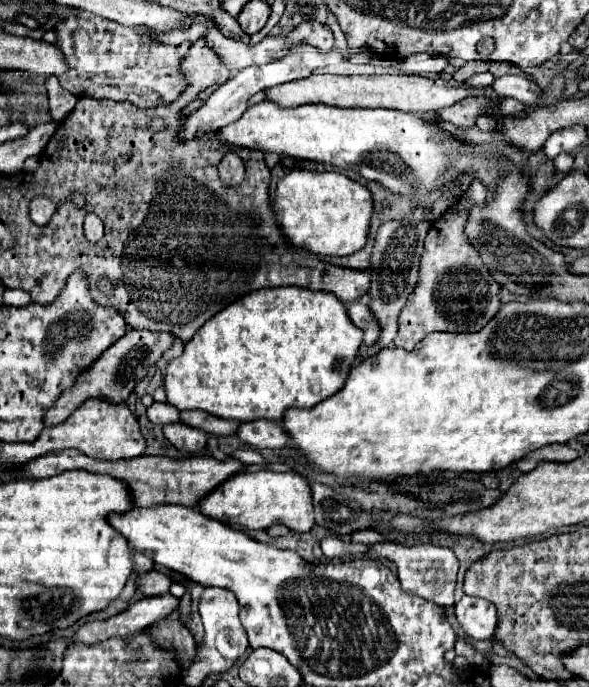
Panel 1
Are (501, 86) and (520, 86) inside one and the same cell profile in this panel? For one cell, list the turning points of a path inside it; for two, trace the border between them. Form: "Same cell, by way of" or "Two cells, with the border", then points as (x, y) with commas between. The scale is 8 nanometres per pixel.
Same cell, by way of (511, 83)

